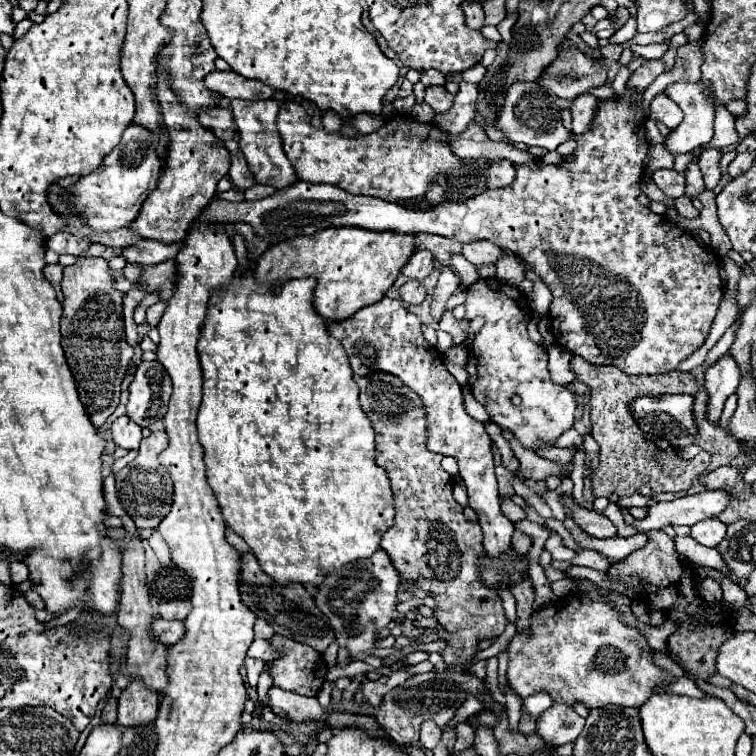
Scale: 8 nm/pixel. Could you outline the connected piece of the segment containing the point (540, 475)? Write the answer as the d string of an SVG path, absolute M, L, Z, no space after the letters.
M503 431L503 437L509 441L515 457L519 459L521 467L519 467L519 473L525 475L525 477L531 477L535 481L543 481L547 475L559 475L561 477L561 467L553 461L547 461L543 457L539 457L537 453L529 451L529 449L523 449L523 445L519 445L513 437L513 433L507 433Z

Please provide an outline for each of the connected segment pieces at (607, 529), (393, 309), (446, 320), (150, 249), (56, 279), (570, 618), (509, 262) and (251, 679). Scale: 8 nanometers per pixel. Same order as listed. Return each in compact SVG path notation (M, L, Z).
M565 495L565 501L567 501L567 505L573 509L575 521L577 521L577 525L579 525L583 531L587 531L587 533L591 533L591 535L595 535L595 537L599 537L599 539L619 537L617 527L615 527L605 515L599 515L599 513L589 511L589 509L575 509L575 507L571 505L571 497L569 497L569 495Z
M383 297L381 301L359 309L347 321L331 323L327 329L347 351L349 365L355 373L359 375L367 375L371 371L393 373L421 397L429 417L427 447L429 451L451 455L459 461L459 473L469 493L469 507L473 507L479 513L479 525L483 529L483 545L487 549L487 555L491 555L491 559L499 563L499 557L503 553L509 553L511 549L511 535L515 529L513 523L501 513L497 479L493 471L491 439L485 433L483 423L475 421L465 411L461 385L447 371L443 363L443 355L425 341L421 333L419 317L409 313L403 301Z
M445 311L439 323L439 329L447 331L457 345L461 345L469 337L469 327L471 327L469 319L455 319L451 311Z
M141 239L139 243L127 247L123 251L125 259L129 263L139 263L139 265L157 265L167 259L175 259L177 253L185 247L185 241L177 241L171 245L165 245L155 239Z
M55 263L55 265L45 265L43 275L45 275L45 277L47 277L47 281L51 281L53 285L55 285L55 283L61 283L61 277L63 277L63 267L61 267L59 263Z
M581 593L557 599L545 609L533 611L529 631L517 631L511 639L509 647L509 665L507 665L507 681L511 687L525 699L537 691L547 691L551 695L553 703L549 709L543 711L543 720L538 720L536 731L551 747L559 747L565 743L575 741L579 737L585 719L579 717L573 707L575 701L583 701L589 709L593 707L605 707L605 705L621 705L621 707L641 707L643 701L651 697L651 689L659 683L669 683L673 675L653 665L653 651L647 645L647 641L641 637L641 633L633 627L627 627L623 621L619 621L617 611L613 605L603 601L589 601Z
M503 257L497 261L497 279L509 285L519 285L525 275L523 275L523 265L515 257Z
M245 659L245 665L249 665L247 667L247 683L249 683L249 687L257 687L257 679L259 679L259 675L261 675L261 671L263 671L263 665L265 663L261 663L261 661L257 661L257 659Z

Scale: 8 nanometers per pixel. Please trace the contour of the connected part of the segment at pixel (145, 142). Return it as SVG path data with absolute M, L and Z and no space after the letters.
M131 123L125 129L121 143L105 157L103 165L67 189L67 195L73 197L73 213L83 215L87 225L101 231L131 225L131 221L139 215L143 201L161 177L161 161L155 153L155 141L159 141L155 133Z

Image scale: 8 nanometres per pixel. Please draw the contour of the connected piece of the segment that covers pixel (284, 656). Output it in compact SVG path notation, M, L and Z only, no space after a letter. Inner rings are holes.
M275 635L269 643L275 651L279 651L279 655L265 665L273 685L305 697L315 697L327 675L323 655L315 653L309 645L299 645L297 641L279 635Z

